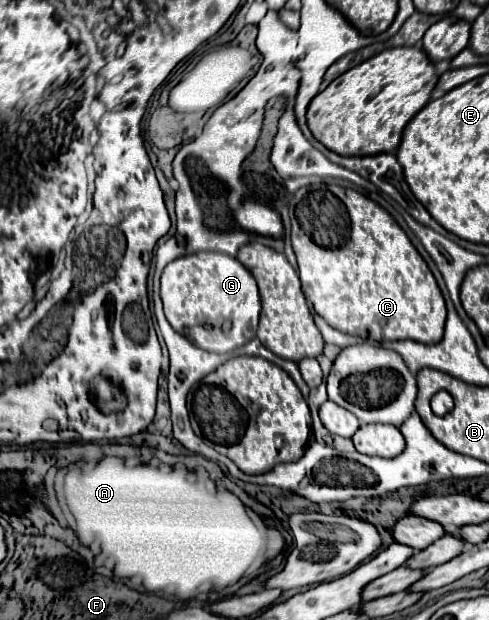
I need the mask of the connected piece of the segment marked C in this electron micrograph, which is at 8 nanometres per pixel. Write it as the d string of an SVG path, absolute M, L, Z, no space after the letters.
M312 184L300 188L290 202L292 246L298 260L298 274L306 298L314 310L336 330L364 340L418 340L436 344L442 340L446 322L446 304L440 288L398 222L376 202L352 188L334 184Z

